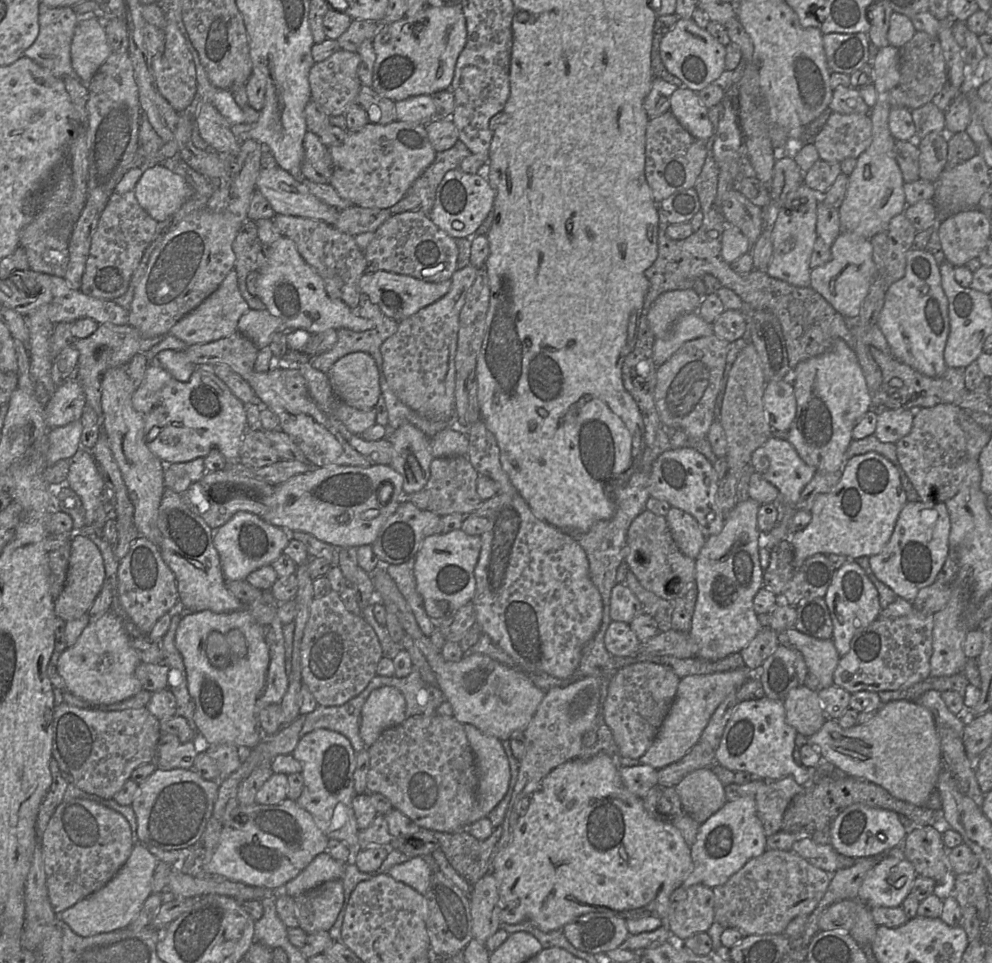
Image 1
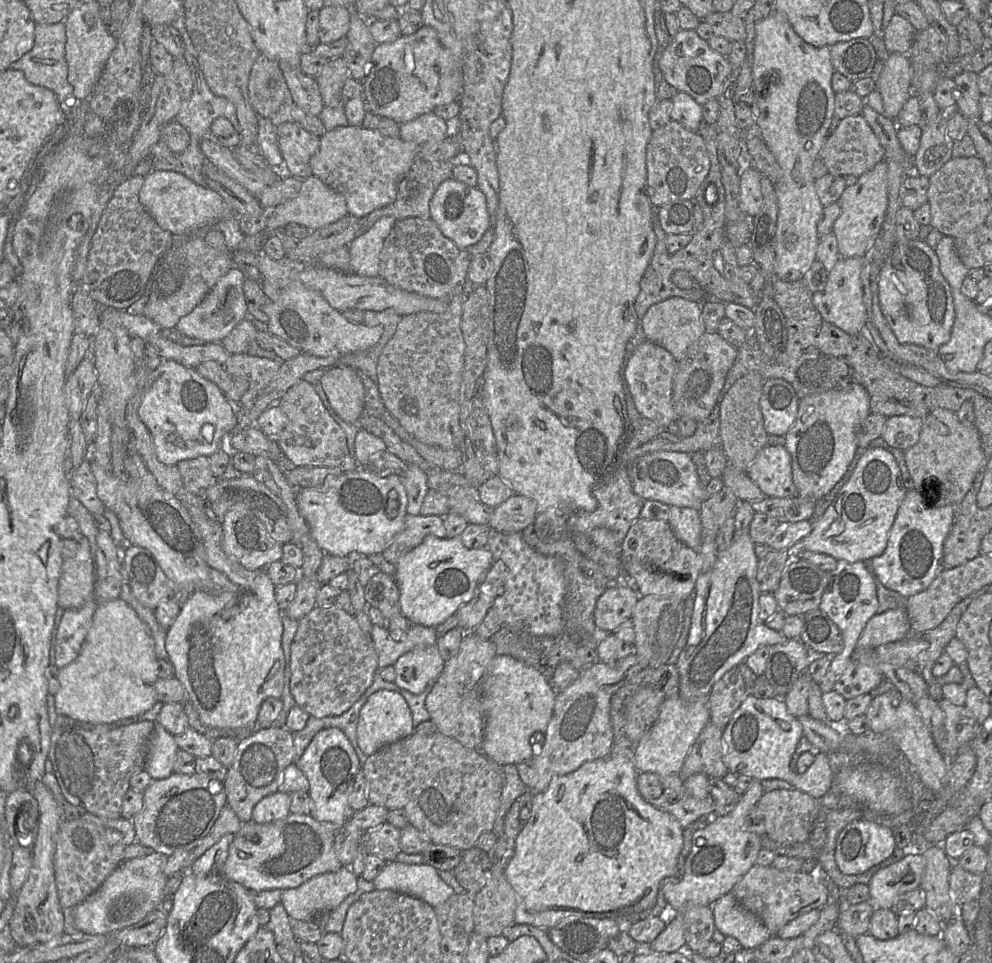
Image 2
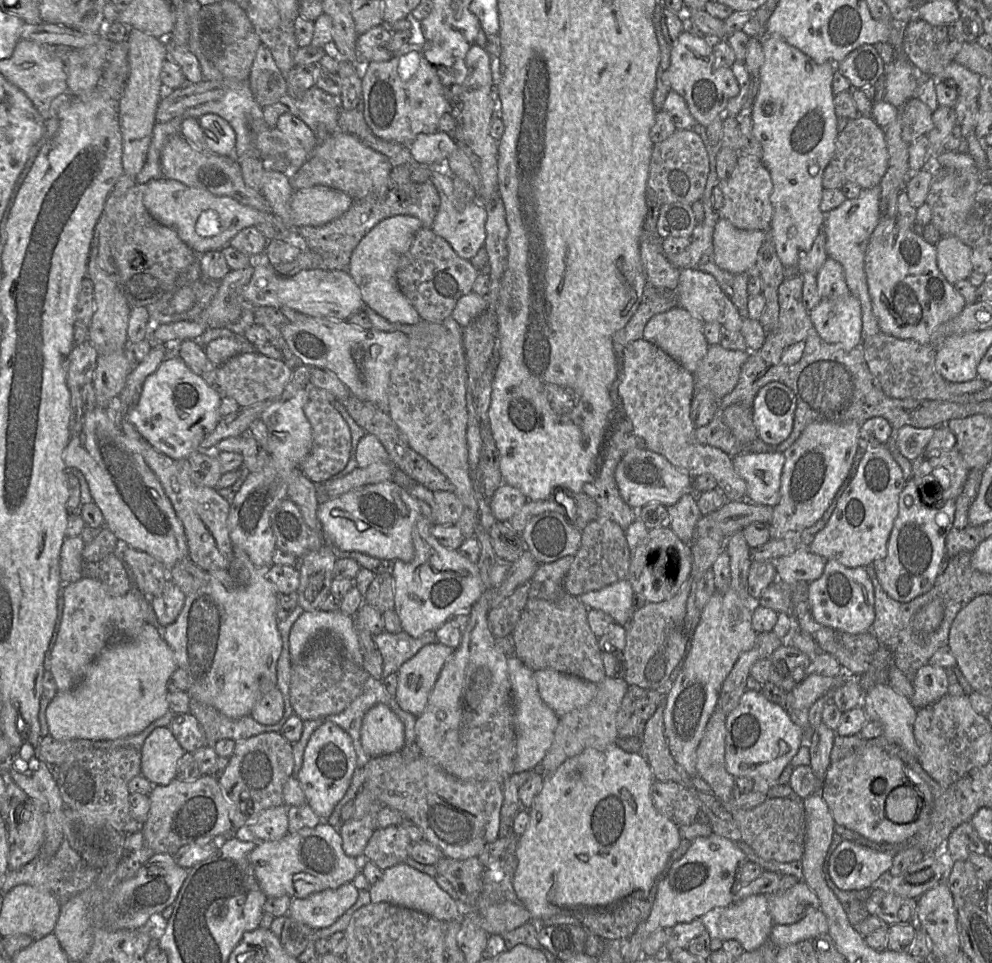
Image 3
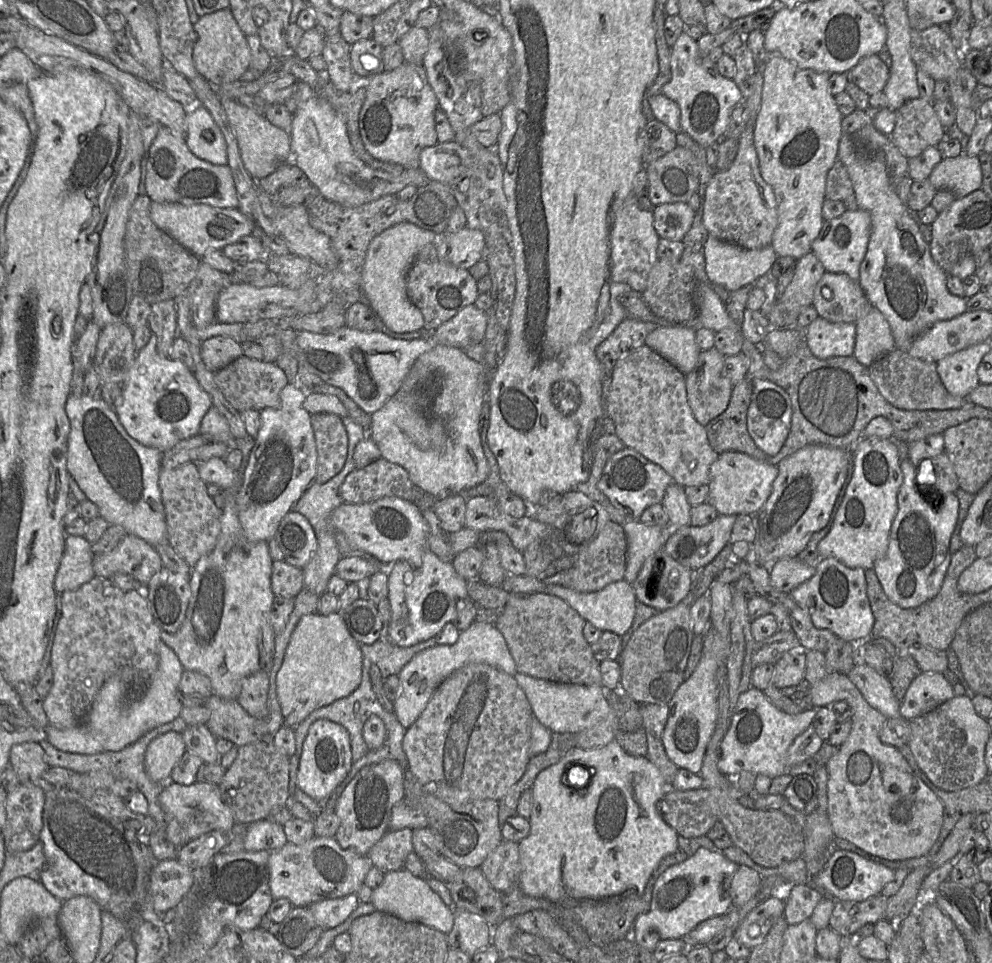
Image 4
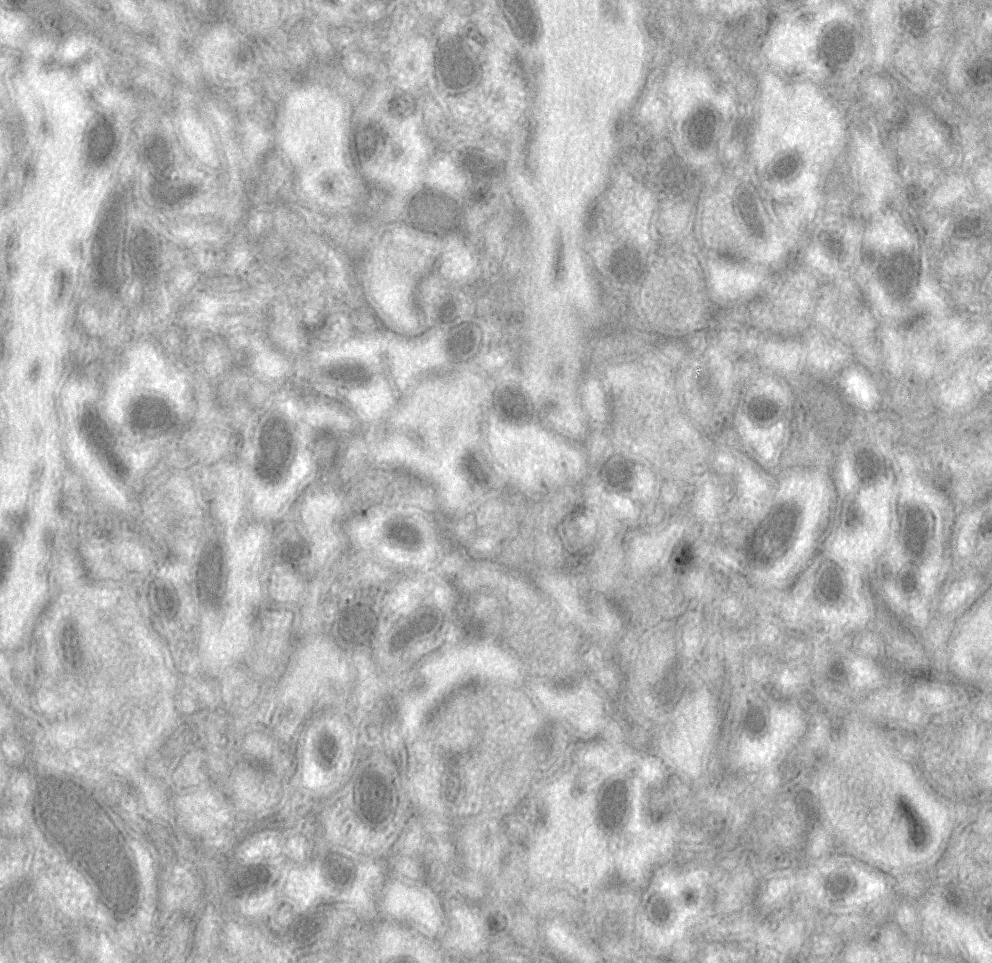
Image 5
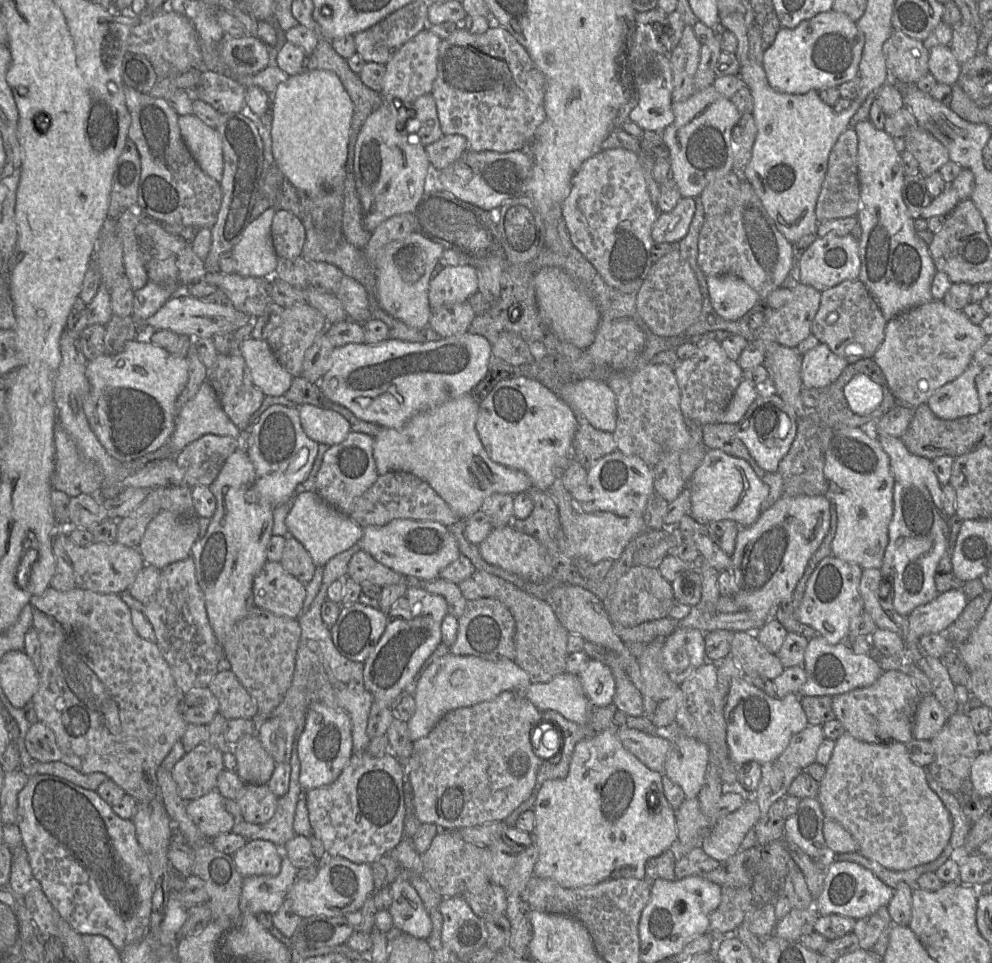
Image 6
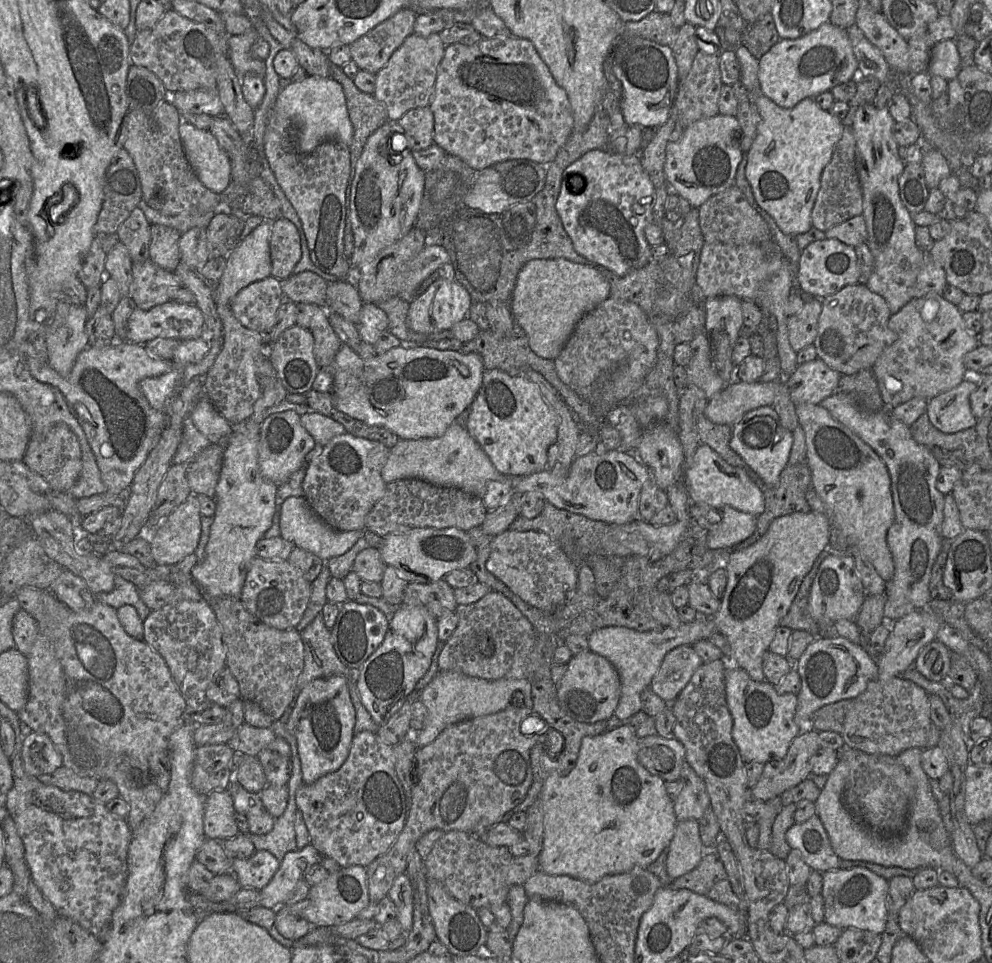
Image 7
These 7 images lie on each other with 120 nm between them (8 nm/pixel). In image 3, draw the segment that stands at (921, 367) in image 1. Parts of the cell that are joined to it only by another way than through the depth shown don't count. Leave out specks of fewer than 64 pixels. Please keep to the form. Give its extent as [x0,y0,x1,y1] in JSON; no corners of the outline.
[865,217,966,345]

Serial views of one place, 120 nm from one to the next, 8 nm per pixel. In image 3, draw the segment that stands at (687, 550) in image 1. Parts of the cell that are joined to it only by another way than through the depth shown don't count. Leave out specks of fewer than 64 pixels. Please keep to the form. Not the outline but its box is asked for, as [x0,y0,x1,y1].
[667,491,702,544]

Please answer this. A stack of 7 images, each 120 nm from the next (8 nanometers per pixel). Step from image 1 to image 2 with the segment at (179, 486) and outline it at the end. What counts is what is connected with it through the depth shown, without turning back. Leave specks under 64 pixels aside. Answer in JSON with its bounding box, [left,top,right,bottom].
[176,456,217,495]

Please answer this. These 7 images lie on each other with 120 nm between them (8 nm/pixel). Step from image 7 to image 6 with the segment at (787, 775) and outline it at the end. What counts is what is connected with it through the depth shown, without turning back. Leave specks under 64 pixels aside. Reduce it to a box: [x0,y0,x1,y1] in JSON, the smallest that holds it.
[776,725,824,770]

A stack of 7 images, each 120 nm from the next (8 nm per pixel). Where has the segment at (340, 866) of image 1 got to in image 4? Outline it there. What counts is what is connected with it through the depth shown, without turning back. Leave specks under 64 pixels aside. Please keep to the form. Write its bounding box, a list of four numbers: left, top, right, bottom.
[308,894,359,930]

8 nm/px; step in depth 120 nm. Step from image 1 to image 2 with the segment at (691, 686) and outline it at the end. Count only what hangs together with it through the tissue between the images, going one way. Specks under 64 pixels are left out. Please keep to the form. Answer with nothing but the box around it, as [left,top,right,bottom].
[634,695,709,775]

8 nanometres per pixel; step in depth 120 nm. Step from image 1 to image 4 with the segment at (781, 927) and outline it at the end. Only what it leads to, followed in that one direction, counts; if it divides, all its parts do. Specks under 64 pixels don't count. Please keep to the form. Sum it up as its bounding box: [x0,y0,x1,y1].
[784,884,824,925]

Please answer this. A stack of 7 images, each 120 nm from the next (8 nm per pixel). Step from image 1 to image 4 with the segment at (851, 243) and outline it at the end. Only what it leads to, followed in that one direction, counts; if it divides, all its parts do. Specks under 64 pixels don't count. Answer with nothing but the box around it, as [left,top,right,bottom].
[805,317,856,360]

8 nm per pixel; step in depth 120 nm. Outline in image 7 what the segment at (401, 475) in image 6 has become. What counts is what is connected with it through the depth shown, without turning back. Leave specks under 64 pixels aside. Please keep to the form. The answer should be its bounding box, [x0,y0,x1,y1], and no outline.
[365,479,488,537]

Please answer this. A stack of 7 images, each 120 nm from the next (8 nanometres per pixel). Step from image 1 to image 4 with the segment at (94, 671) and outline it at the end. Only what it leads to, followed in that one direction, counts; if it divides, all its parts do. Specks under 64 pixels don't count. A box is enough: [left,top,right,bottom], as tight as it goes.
[45,640,184,755]

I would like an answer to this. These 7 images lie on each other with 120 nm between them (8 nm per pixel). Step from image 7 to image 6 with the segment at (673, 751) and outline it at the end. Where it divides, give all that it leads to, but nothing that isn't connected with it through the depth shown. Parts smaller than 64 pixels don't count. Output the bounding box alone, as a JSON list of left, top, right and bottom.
[615,726,671,773]

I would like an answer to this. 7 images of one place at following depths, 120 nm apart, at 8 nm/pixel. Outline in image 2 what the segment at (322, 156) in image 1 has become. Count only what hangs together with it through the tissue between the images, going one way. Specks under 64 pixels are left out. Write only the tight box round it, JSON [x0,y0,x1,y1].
[277,122,320,179]

